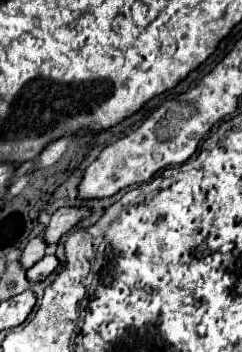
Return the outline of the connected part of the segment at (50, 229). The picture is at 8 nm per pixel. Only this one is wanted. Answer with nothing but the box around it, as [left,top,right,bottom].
[42,207,90,245]

